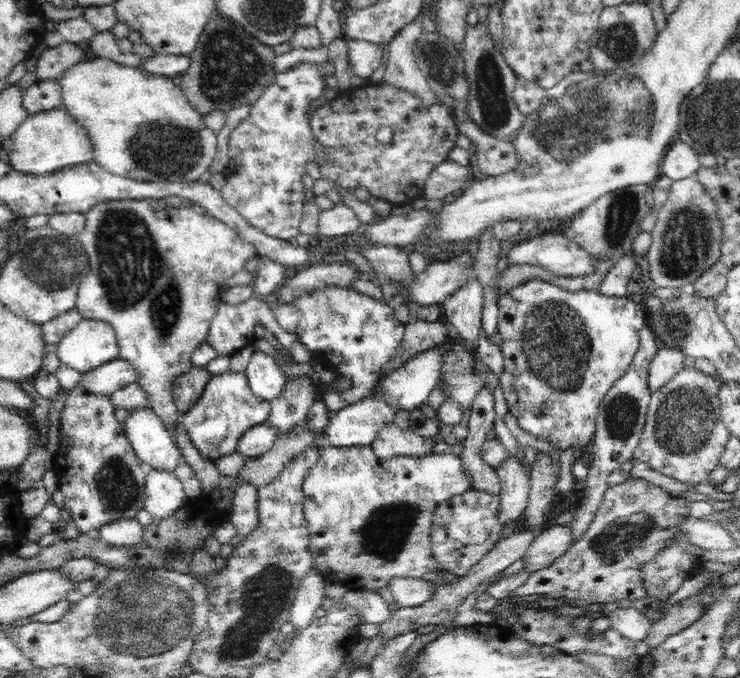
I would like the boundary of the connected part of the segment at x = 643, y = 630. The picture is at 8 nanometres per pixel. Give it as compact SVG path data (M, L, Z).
M620 608L608 614L611 619L610 629L636 643L644 641L650 631L650 620L636 608Z

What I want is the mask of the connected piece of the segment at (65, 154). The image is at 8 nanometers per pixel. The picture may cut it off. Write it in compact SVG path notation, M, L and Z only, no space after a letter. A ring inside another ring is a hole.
M64 107L27 115L11 135L11 150L3 157L11 169L27 176L46 176L94 160L92 142L87 131Z

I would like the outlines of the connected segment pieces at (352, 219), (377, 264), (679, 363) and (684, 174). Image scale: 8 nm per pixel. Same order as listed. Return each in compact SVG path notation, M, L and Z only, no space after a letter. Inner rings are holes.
M342 202L336 204L330 210L324 210L319 216L319 233L326 236L348 236L363 228L360 215L352 211L352 208Z
M359 244L358 249L382 281L386 279L402 282L413 279L409 252L405 248Z
M664 345L657 349L648 369L648 390L656 392L684 370L686 357L678 345Z
M679 139L671 143L665 154L661 164L661 173L674 182L684 178L692 178L702 167L699 164L699 155Z

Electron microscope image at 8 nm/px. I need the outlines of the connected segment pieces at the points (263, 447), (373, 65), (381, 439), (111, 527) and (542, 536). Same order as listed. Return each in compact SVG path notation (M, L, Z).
M264 421L246 431L238 446L236 446L236 451L246 457L246 460L256 458L268 452L272 448L272 444L276 440L278 433L276 429L270 425L270 421Z
M365 40L348 41L348 61L352 65L352 76L361 76L368 80L372 72L382 64L384 50L388 44L374 44Z
M392 422L378 430L371 447L380 460L393 456L422 457L432 453L432 437L420 436L410 429L403 430Z
M136 518L114 519L99 528L99 534L110 545L131 547L142 542L144 526Z
M569 524L547 527L531 542L522 559L530 574L550 566L572 544L572 527Z

